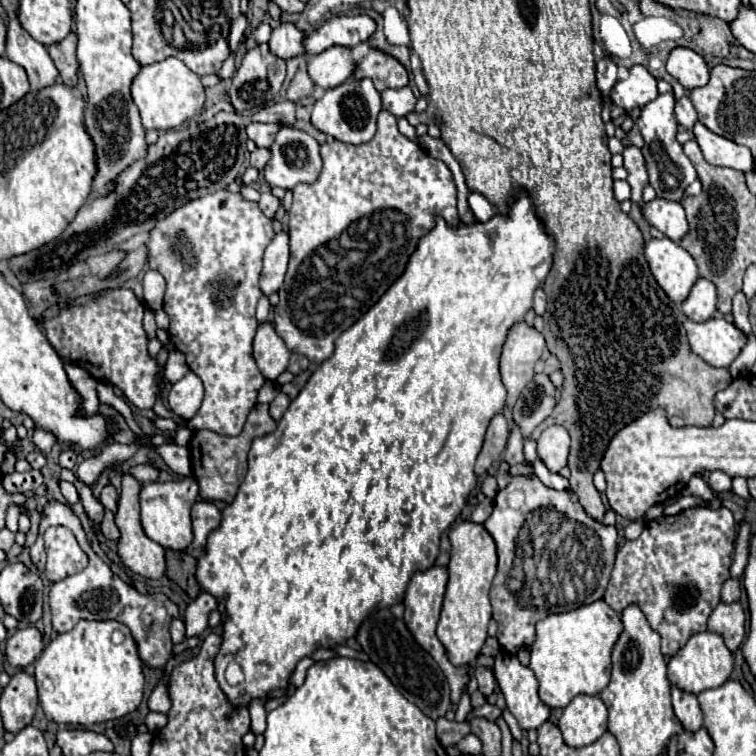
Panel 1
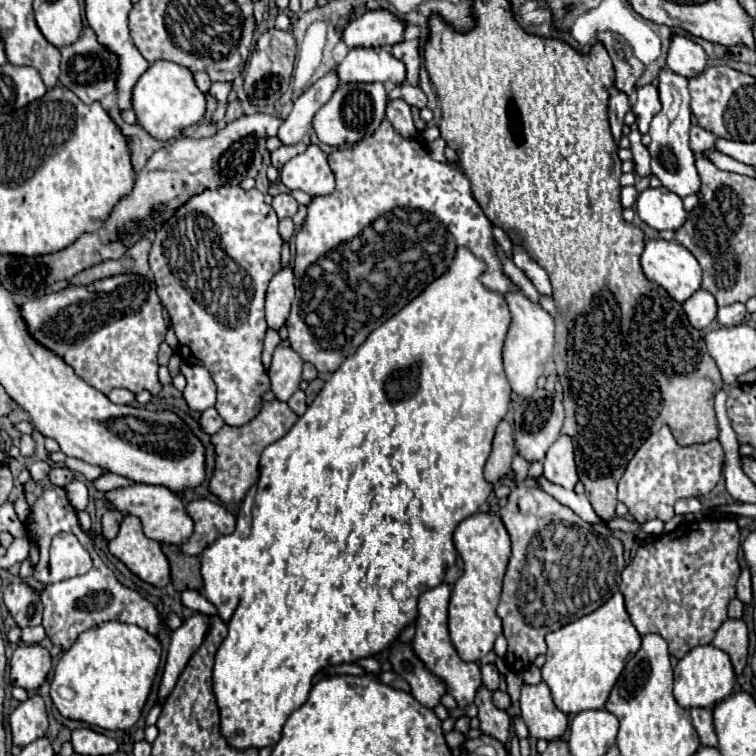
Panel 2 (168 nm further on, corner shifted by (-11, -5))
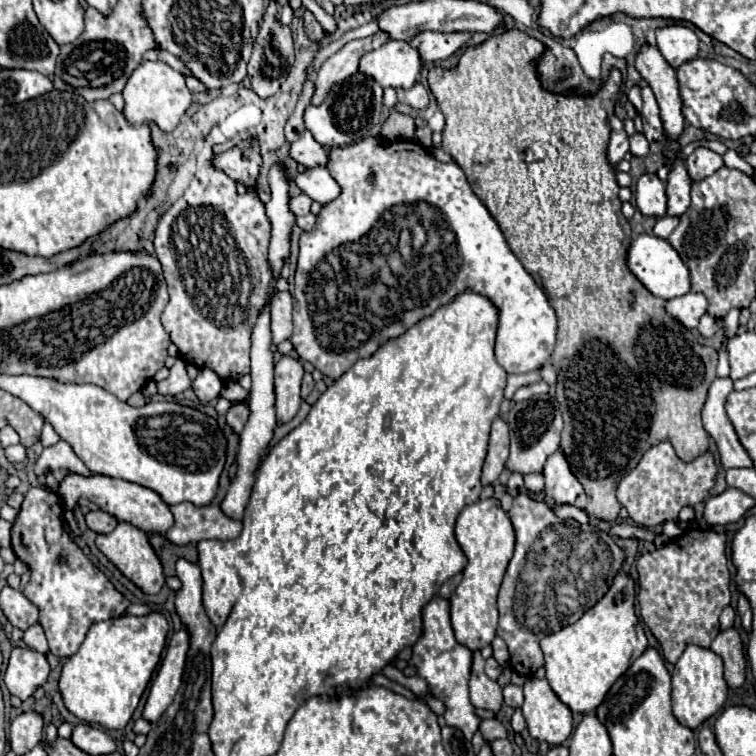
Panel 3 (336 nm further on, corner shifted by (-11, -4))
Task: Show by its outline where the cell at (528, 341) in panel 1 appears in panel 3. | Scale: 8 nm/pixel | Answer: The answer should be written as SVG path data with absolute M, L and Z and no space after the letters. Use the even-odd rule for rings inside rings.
M369 136L351 146L333 146L327 170L341 186L341 194L321 208L313 230L303 232L299 238L291 334L299 360L311 362L319 372L335 380L359 358L371 356L387 338L403 334L407 326L433 314L465 288L485 294L499 310L495 358L507 374L527 374L551 358L557 334L555 310L509 250L497 222L473 194L465 172L455 162L439 162L409 140L387 142L379 136ZM403 230L409 230L411 236L405 236ZM391 246L413 252L413 262L407 264L405 272L391 272Z

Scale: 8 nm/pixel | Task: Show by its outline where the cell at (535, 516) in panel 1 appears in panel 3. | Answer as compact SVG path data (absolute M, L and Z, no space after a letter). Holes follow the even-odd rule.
M519 492L513 498L513 508L509 510L509 520L515 528L515 554L505 572L501 590L499 590L499 628L497 634L505 640L511 666L521 676L531 676L539 666L543 666L543 652L539 648L541 638L557 632L559 628L577 622L589 608L593 608L613 584L613 578L625 562L625 552L605 538L605 544L599 544L599 534L585 534L583 528L573 518L559 518L547 500L535 500L529 492Z

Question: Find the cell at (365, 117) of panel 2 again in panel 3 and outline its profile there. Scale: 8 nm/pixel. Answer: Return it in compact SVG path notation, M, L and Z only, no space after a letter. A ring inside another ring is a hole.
M353 74L351 78L335 84L327 94L321 106L307 106L305 108L305 126L311 130L313 138L325 146L345 146L353 144L365 136L379 124L383 108L383 88L363 74Z

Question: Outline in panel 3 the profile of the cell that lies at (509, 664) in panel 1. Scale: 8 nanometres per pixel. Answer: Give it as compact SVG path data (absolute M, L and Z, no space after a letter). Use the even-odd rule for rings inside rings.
M531 678L525 682L525 702L521 710L529 734L539 742L551 746L563 744L573 730L571 710L555 696L545 678Z

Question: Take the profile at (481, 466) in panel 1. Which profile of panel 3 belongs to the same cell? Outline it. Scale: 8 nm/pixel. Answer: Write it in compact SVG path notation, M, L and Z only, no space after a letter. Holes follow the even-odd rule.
M501 418L493 420L491 438L489 438L489 452L483 464L483 486L497 482L499 474L505 470L505 462L509 456L509 428Z

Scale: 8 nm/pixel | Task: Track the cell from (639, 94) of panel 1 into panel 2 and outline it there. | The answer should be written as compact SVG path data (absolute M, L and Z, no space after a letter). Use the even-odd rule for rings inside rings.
M645 85L637 89L637 103L633 107L633 113L637 117L637 125L641 133L649 131L649 123L659 113L659 107L661 107L659 91L655 85Z

